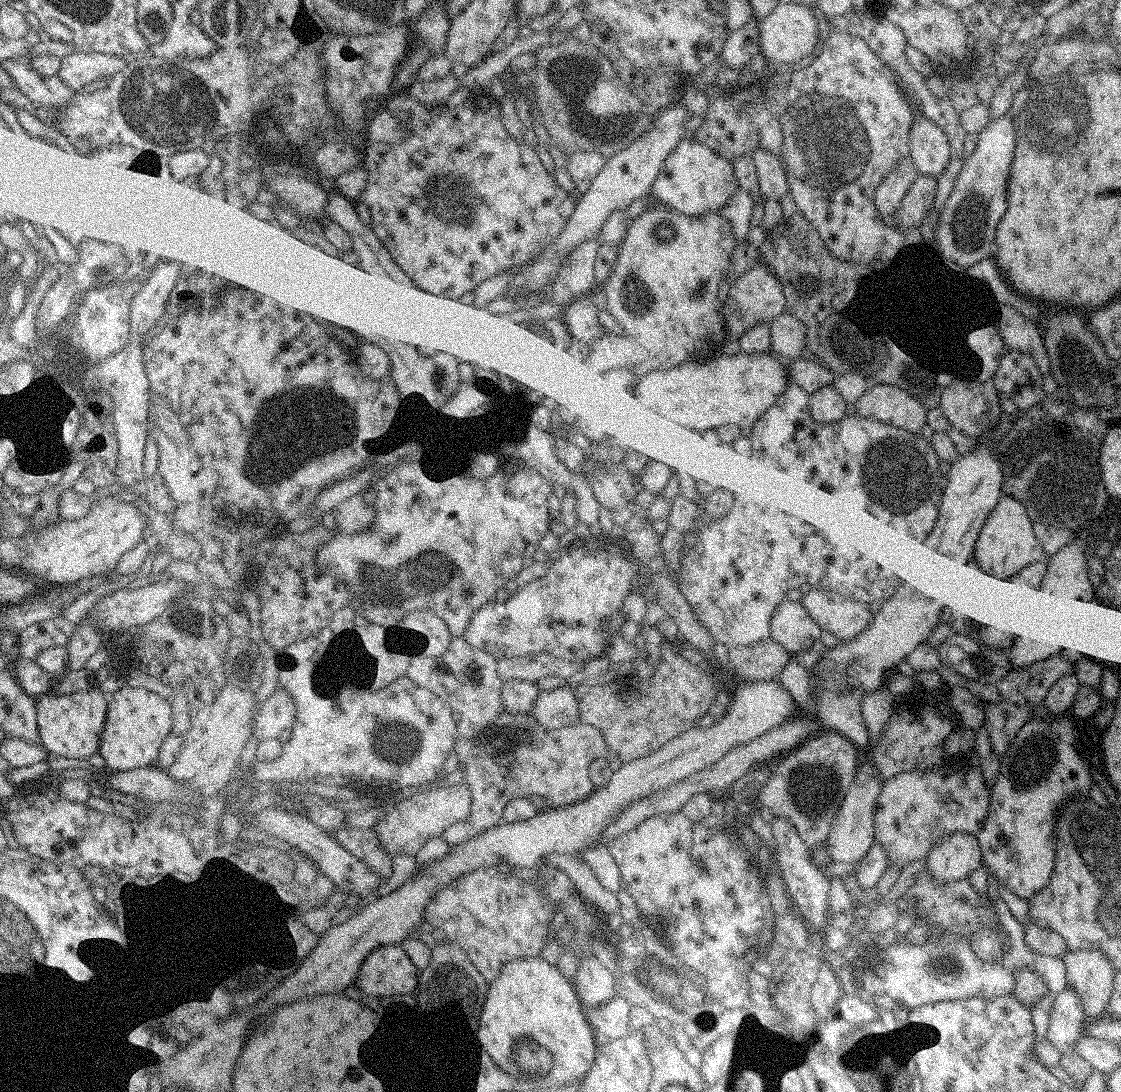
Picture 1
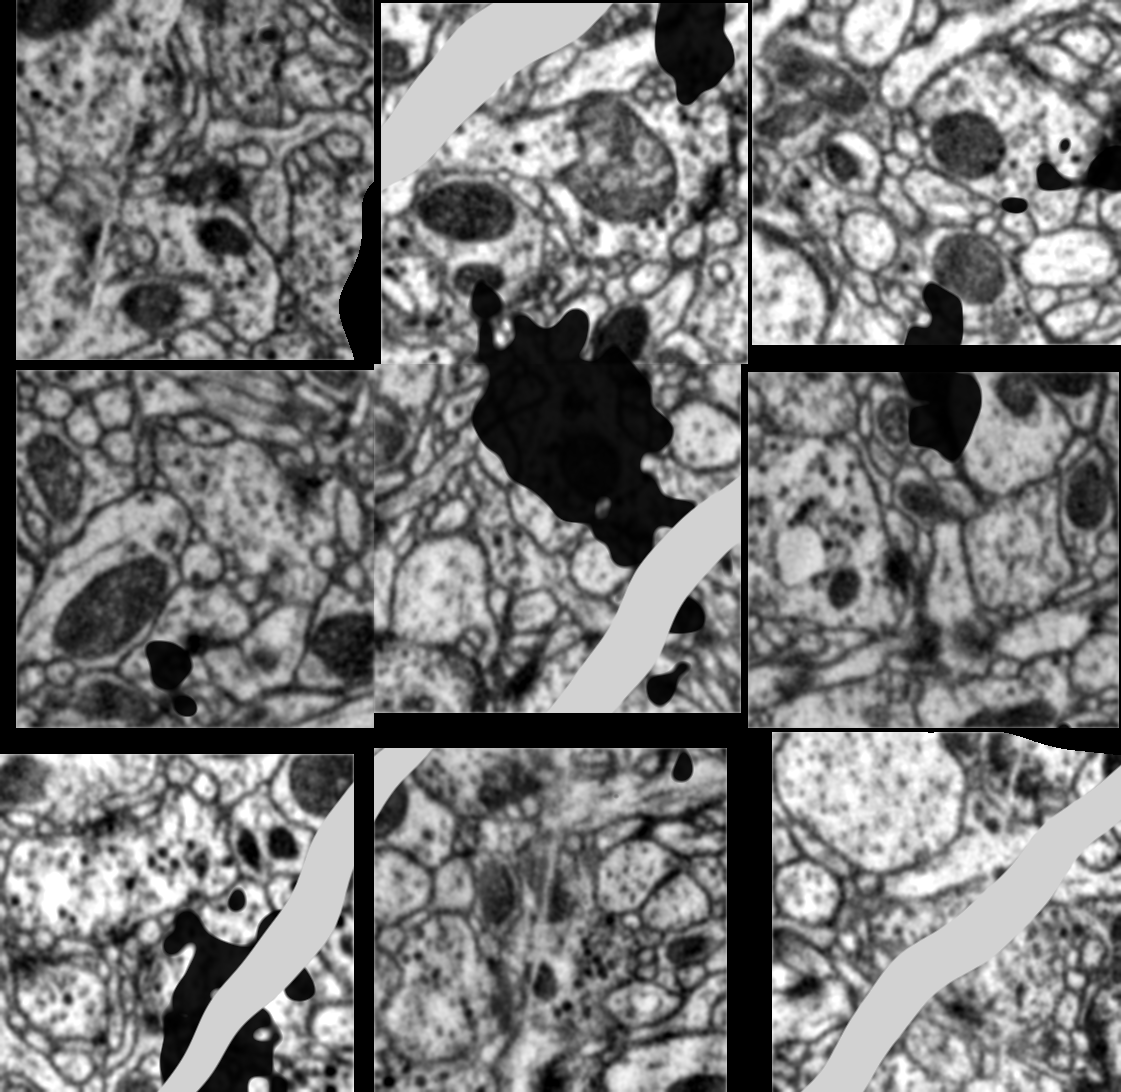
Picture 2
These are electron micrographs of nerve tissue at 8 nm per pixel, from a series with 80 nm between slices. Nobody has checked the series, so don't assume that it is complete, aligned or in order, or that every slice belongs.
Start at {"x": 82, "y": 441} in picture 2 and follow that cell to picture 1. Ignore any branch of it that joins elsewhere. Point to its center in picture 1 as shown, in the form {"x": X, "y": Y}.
{"x": 1092, "y": 975}

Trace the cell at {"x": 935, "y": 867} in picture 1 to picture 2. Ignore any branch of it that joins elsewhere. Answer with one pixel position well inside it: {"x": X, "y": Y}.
{"x": 200, "y": 564}

